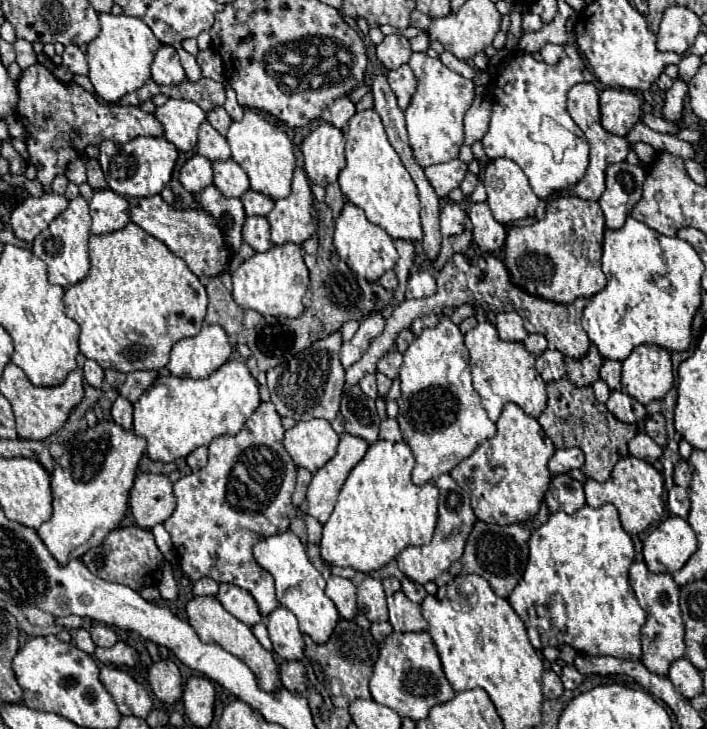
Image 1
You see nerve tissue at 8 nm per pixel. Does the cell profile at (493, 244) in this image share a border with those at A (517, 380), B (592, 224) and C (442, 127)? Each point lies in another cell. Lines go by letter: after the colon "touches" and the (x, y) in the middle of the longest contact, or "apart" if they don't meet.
A: apart
B: touches (504, 241)
C: apart

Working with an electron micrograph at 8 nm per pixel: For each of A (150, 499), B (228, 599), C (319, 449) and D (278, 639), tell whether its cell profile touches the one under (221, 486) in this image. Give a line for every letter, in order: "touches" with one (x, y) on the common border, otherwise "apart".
A: touches (174, 504)
B: touches (249, 593)
C: touches (287, 451)
D: touches (272, 611)

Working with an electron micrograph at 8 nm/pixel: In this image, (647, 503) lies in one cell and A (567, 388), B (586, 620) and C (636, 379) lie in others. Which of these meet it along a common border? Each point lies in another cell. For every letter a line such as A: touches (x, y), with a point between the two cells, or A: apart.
A: touches (610, 473)
B: touches (617, 511)
C: apart

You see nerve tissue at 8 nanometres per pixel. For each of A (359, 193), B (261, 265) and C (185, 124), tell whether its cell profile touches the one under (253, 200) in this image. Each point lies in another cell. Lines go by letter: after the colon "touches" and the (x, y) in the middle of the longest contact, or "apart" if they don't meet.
A: apart
B: apart
C: apart

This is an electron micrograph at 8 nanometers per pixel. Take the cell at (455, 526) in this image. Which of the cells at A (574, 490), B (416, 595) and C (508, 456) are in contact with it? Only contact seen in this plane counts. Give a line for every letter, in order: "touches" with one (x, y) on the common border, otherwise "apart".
A: apart
B: touches (415, 581)
C: touches (465, 493)

